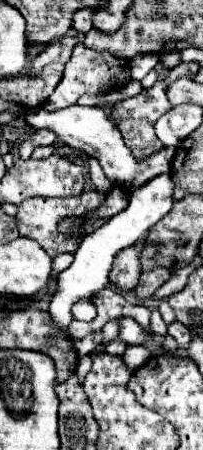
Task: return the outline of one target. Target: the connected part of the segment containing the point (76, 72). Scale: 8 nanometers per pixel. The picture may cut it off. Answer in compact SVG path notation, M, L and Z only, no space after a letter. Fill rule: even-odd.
M77 44L73 50L71 60L65 64L65 72L61 82L57 84L57 88L53 90L53 94L49 96L47 104L53 110L57 108L67 108L77 104L77 98L81 94L91 94L91 96L99 96L99 94L107 94L113 88L119 88L121 84L125 84L129 80L129 66L127 60L123 58L113 58L109 52L95 52L85 48L85 44Z

